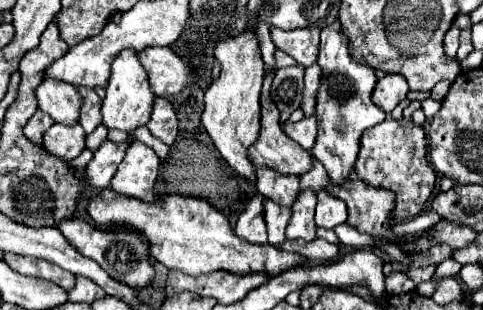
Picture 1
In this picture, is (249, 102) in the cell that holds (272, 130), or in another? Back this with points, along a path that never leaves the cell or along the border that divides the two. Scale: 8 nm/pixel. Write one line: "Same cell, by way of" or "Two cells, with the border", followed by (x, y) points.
Two cells, with the border (255, 168), (255, 165), (252, 165), (252, 162), (248, 159), (247, 154), (250, 145), (256, 142), (260, 132), (260, 95), (267, 72)

